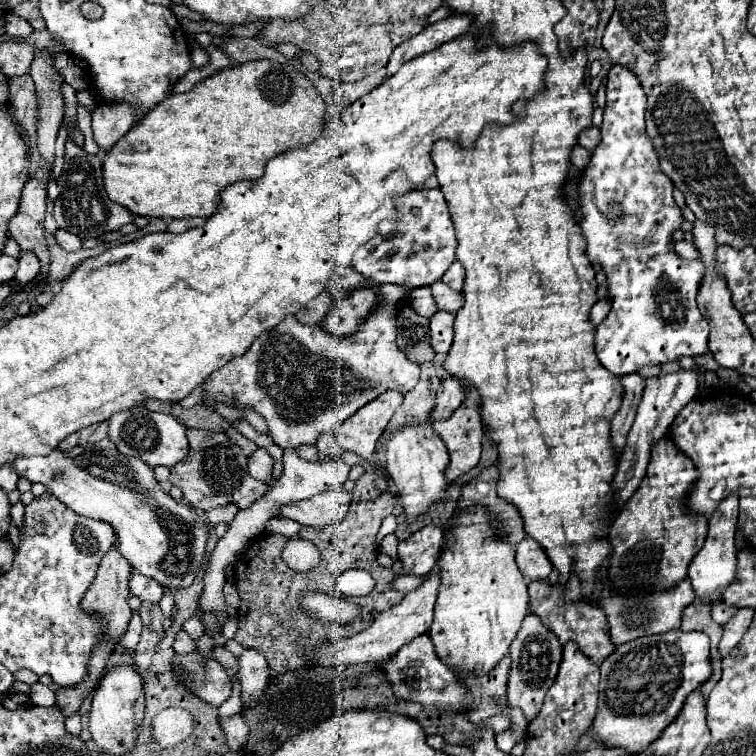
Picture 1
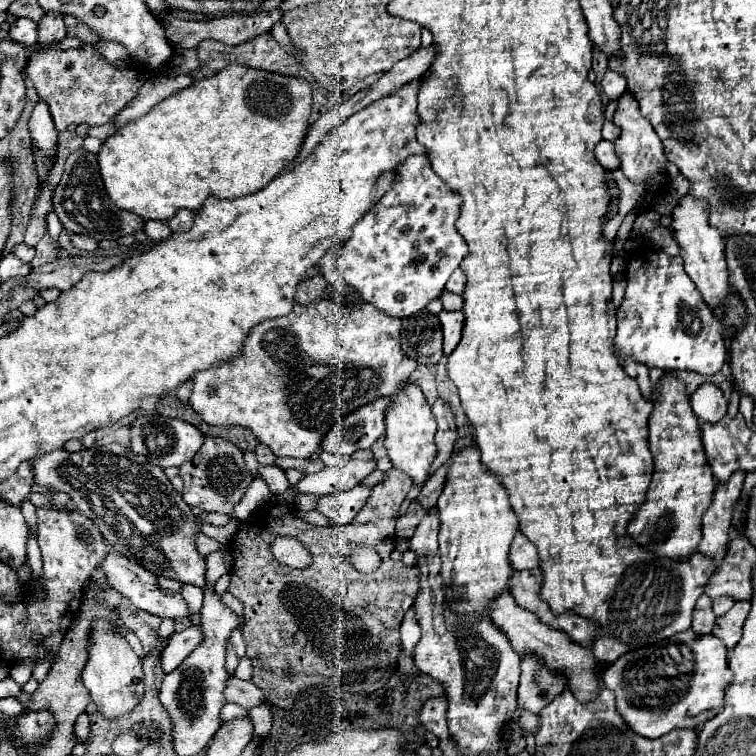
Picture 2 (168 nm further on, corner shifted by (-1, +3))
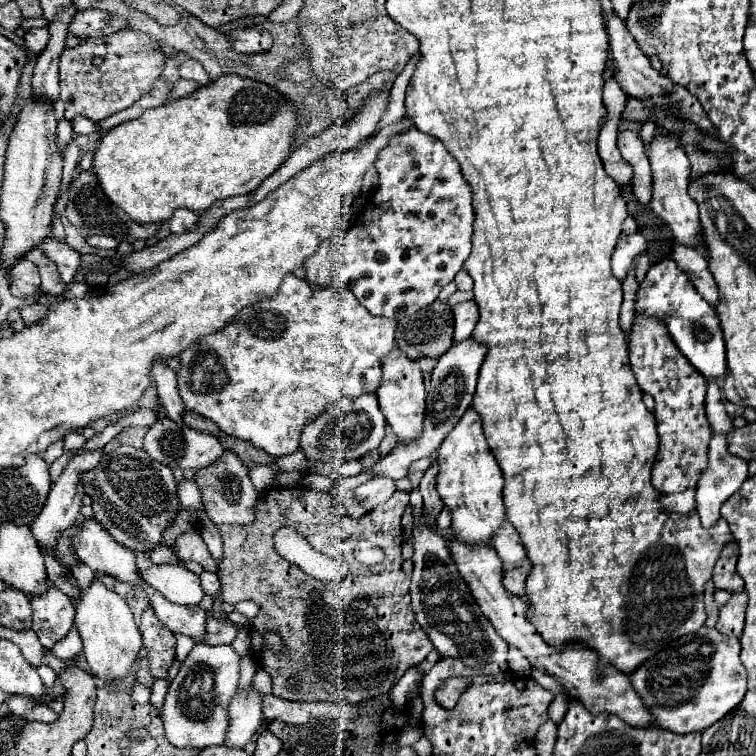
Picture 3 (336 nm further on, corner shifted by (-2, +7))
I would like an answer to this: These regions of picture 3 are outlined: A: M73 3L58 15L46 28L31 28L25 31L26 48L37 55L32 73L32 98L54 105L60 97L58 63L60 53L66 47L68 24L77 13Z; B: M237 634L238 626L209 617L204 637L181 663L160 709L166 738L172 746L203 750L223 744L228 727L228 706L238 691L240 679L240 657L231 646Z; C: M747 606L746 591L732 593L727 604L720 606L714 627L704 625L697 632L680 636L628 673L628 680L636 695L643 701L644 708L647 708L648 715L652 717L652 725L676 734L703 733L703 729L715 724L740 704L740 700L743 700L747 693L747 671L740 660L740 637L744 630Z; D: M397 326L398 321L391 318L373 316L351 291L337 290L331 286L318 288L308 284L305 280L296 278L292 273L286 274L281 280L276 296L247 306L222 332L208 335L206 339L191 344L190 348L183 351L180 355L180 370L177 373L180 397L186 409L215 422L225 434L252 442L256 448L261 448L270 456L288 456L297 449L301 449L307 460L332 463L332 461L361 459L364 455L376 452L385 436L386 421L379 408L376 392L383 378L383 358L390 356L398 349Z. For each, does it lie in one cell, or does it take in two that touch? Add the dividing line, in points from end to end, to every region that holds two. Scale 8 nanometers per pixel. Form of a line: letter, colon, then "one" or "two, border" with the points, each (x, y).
A: two, border (48, 27), (49, 39), (45, 47), (37, 55)
B: two, border (198, 643), (210, 645), (226, 643), (230, 645)
C: two, border (714, 627), (725, 635), (739, 639)
D: two, border (375, 393), (353, 398), (342, 397), (333, 403), (302, 430), (299, 438), (300, 448)

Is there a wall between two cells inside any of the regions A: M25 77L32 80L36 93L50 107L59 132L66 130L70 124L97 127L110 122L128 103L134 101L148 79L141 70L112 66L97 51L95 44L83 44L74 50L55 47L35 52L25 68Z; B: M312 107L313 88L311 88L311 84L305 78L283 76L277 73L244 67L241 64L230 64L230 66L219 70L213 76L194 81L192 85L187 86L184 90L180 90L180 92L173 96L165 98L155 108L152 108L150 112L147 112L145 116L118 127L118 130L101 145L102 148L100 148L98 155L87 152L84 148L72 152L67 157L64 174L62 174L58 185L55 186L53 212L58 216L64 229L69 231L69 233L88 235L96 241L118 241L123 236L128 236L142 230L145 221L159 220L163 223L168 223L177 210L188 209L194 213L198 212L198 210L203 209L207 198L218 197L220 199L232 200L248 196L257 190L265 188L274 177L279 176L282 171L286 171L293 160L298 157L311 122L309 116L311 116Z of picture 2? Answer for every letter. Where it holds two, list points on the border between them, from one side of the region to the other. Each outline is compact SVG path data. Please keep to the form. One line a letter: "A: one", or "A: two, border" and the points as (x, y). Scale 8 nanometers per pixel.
A: one
B: two, border (97, 155), (97, 168), (109, 199), (117, 207), (136, 213), (144, 221)

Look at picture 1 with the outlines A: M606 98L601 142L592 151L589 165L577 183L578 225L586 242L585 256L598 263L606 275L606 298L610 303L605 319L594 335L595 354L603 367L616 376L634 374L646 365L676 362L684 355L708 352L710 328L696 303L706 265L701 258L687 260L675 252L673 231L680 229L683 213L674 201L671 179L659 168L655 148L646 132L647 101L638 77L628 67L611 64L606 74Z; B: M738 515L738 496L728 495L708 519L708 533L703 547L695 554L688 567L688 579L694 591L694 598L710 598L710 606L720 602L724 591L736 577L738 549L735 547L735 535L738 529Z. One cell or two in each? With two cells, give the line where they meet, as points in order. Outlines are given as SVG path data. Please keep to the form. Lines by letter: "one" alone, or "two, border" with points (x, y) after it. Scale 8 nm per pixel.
A: one
B: one

